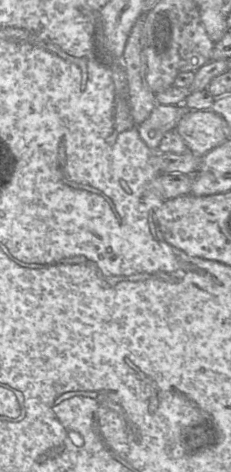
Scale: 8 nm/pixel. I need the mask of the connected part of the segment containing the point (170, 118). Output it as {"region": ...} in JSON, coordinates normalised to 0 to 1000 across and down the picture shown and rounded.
{"region":[[[675,222],[645,248],[597,265],[606,292],[658,318],[680,318],[706,288],[758,275],[814,231],[797,222]]]}

